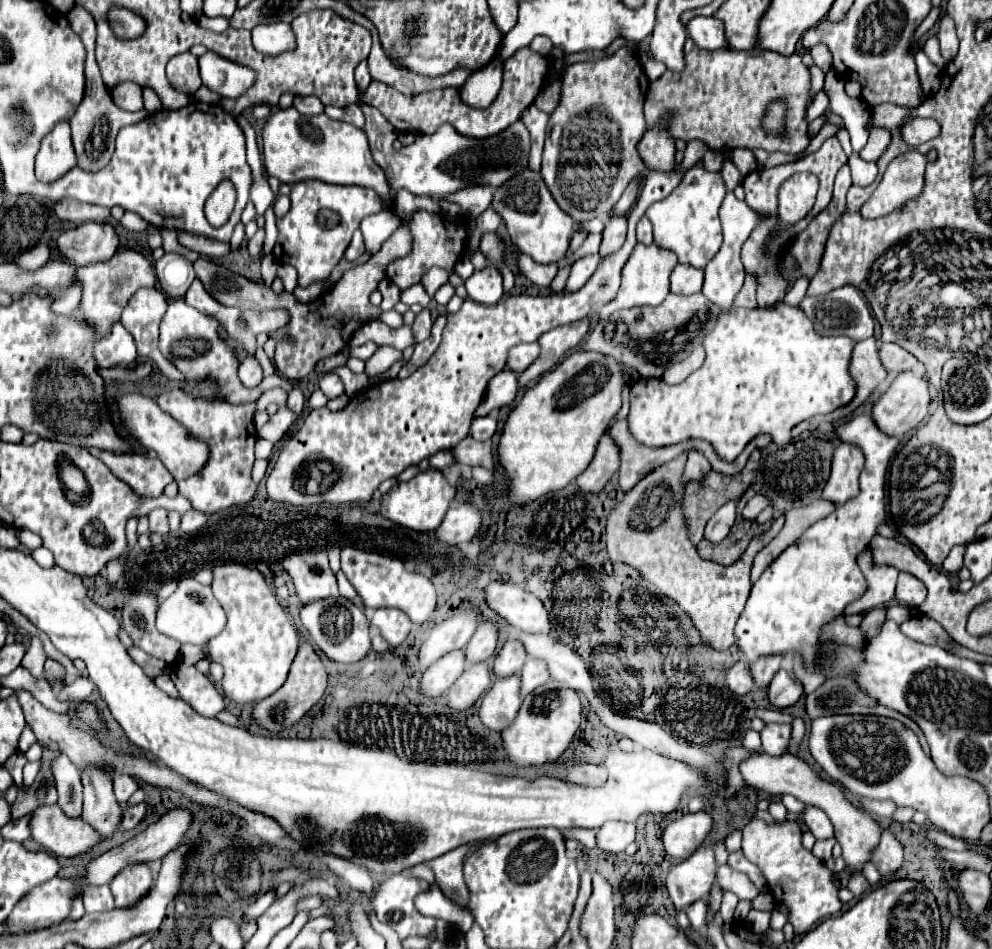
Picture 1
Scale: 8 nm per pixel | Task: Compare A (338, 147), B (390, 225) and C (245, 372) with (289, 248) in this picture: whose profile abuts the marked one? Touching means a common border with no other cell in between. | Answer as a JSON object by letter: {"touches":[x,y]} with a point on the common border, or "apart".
{"A":{"touches":[345,184]},"B":{"touches":[369,215]},"C":"apart"}

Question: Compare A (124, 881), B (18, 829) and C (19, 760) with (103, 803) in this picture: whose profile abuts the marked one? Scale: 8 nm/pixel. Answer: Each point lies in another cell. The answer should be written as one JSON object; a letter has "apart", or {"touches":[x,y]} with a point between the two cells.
{"A":"apart","B":"apart","C":"apart"}

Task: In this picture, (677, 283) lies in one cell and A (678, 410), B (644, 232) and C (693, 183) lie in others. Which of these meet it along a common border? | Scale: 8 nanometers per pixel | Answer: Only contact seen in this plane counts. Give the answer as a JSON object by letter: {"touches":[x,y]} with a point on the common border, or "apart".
{"A":{"touches":[703,280]},"B":"apart","C":{"touches":[690,266]}}

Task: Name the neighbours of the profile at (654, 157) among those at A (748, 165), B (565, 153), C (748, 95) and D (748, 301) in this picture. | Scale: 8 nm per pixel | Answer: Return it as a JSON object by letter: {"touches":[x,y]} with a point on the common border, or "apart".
{"A":"apart","B":{"touches":[638,151]},"C":{"touches":[669,125]},"D":"apart"}

